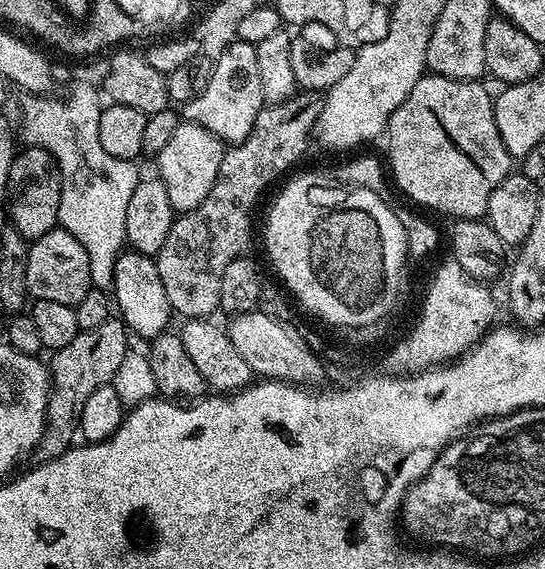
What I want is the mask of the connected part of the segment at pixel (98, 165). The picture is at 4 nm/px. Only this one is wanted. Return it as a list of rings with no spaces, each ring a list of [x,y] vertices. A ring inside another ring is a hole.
[[[76,85],[69,91],[68,97],[59,101],[56,95],[28,95],[24,106],[20,109],[20,133],[29,146],[50,151],[54,155],[56,166],[60,169],[62,179],[62,199],[58,203],[59,228],[70,231],[82,247],[86,247],[86,255],[90,258],[90,279],[93,286],[105,291],[111,290],[114,283],[114,267],[120,254],[126,249],[126,207],[130,204],[130,195],[136,184],[142,180],[133,162],[118,159],[110,155],[102,147],[102,139],[98,139],[98,123],[102,102],[101,94],[92,85]]]

